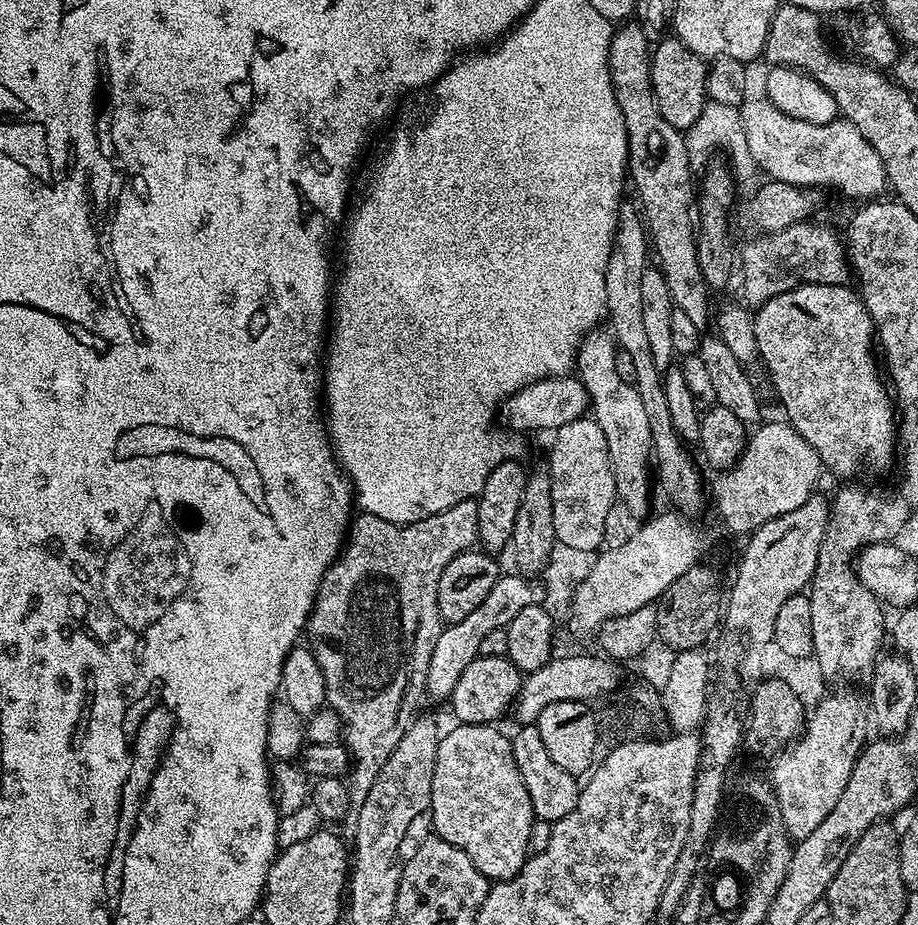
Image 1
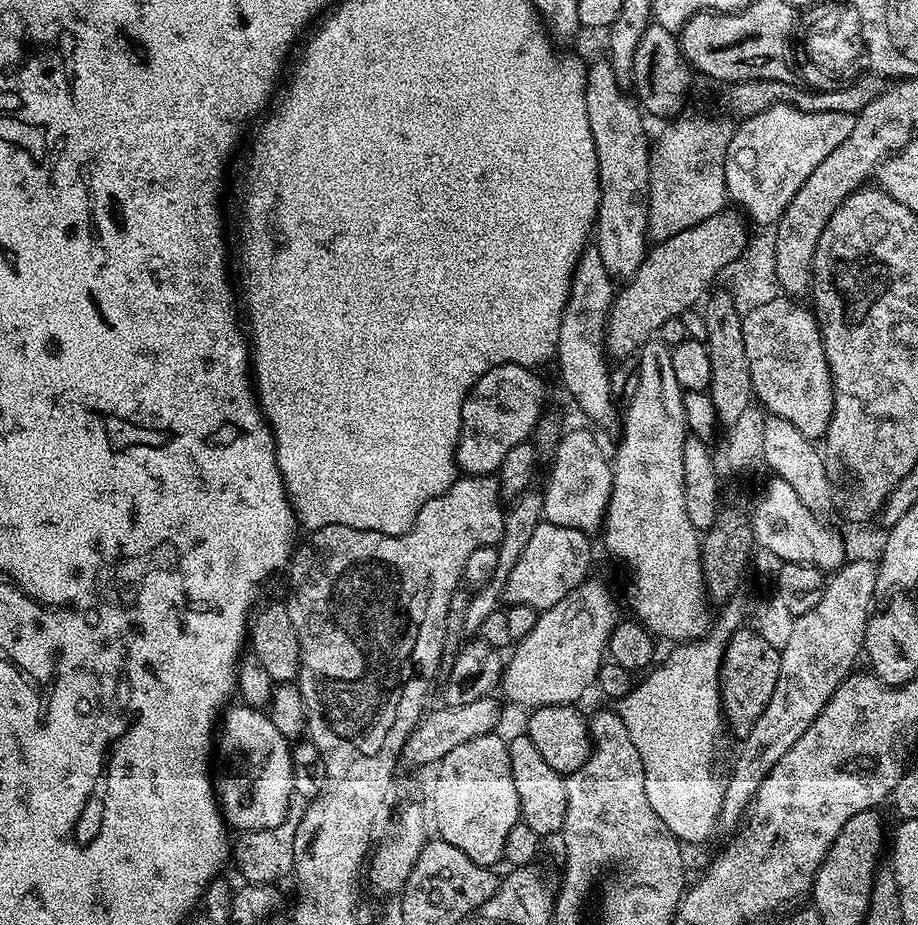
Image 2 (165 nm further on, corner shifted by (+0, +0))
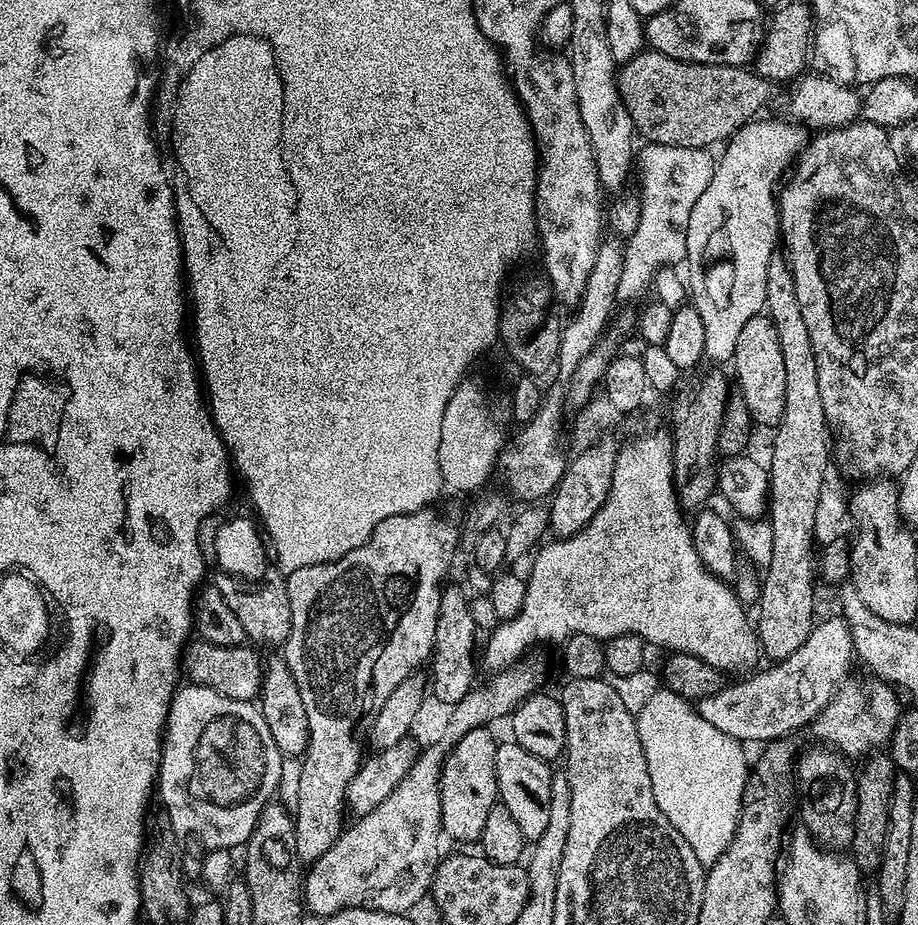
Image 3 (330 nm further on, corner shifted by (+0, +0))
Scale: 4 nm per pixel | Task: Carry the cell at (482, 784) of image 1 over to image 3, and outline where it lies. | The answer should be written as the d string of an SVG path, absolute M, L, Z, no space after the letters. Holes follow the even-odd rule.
M487 727L472 728L452 748L452 753L446 758L444 769L440 775L441 826L445 837L461 840L468 844L479 841L482 826L486 826L486 818L490 810L498 802L496 795L496 757L497 737L488 733Z

